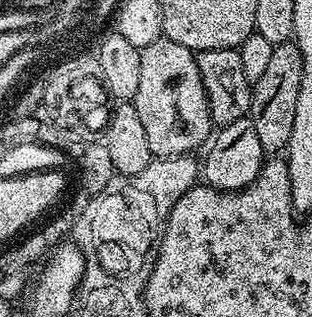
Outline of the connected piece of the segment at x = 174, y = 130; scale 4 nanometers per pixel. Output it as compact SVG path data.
M160 38L141 49L141 54L140 86L132 103L136 106L136 114L140 114L151 153L158 158L197 153L197 148L201 149L211 139L212 125L195 53Z

